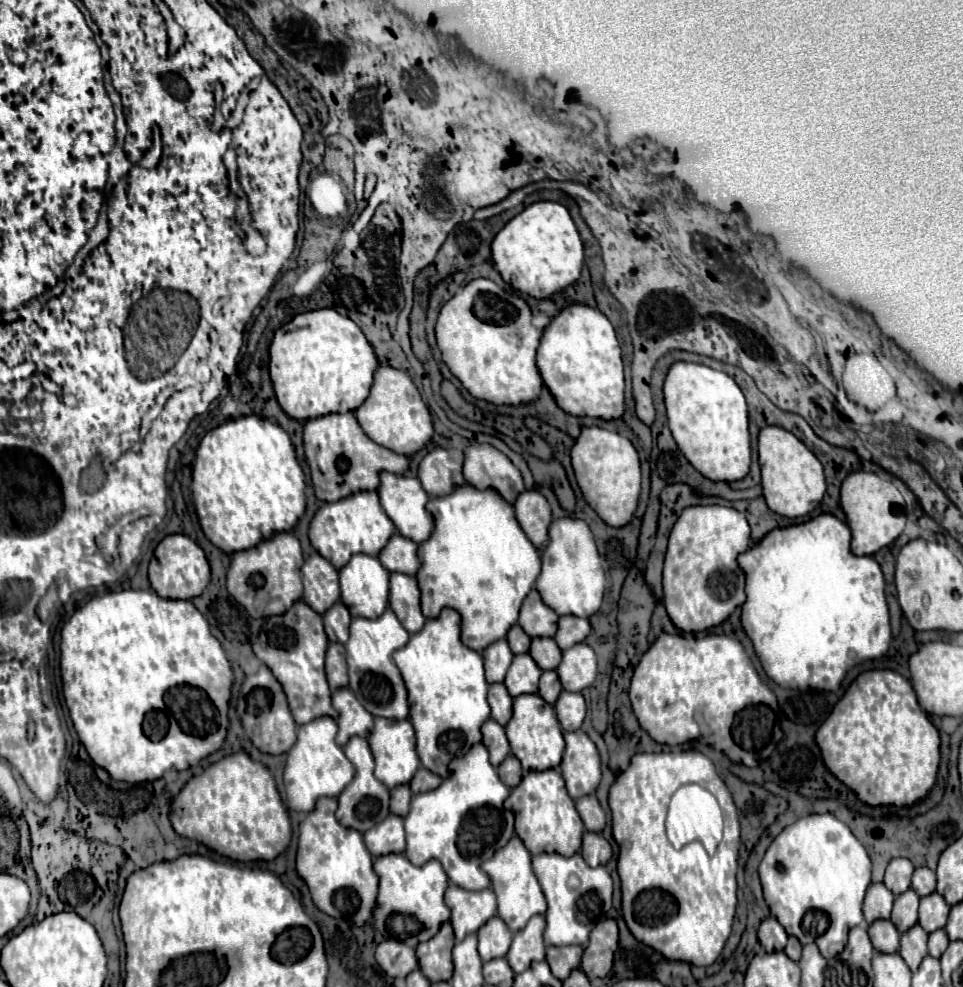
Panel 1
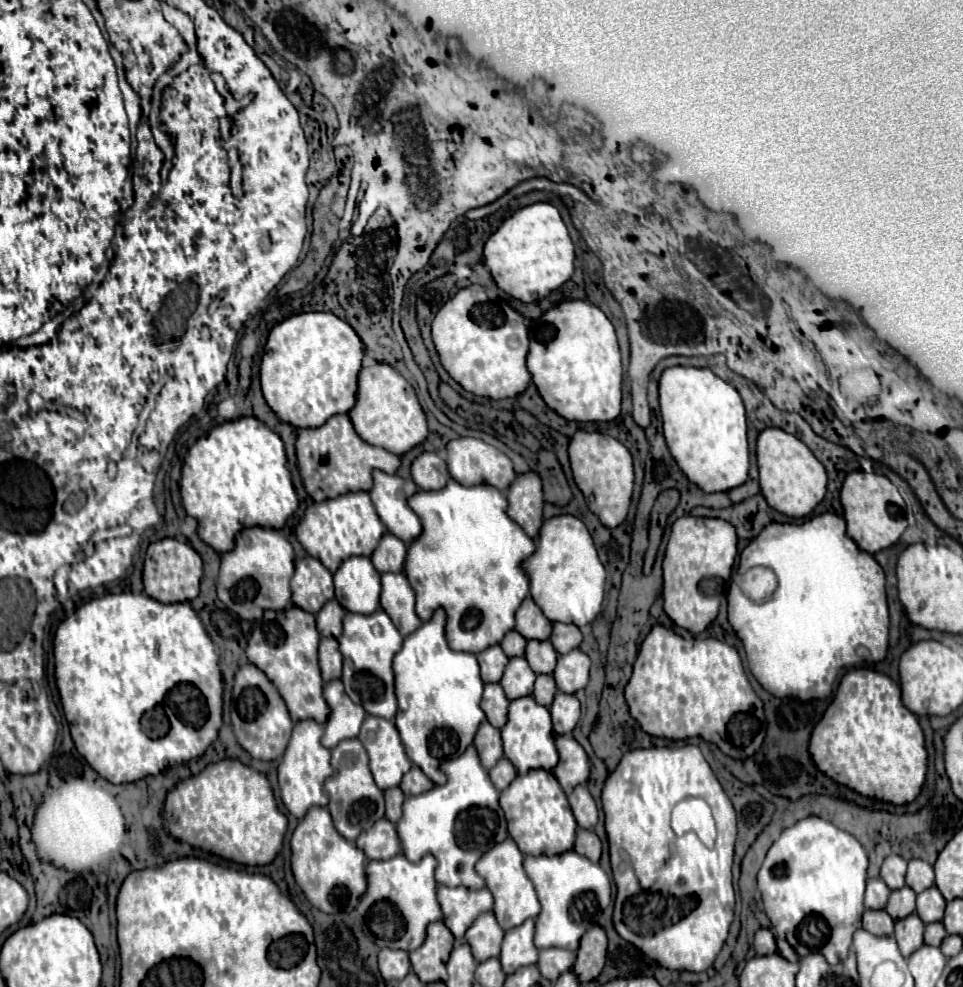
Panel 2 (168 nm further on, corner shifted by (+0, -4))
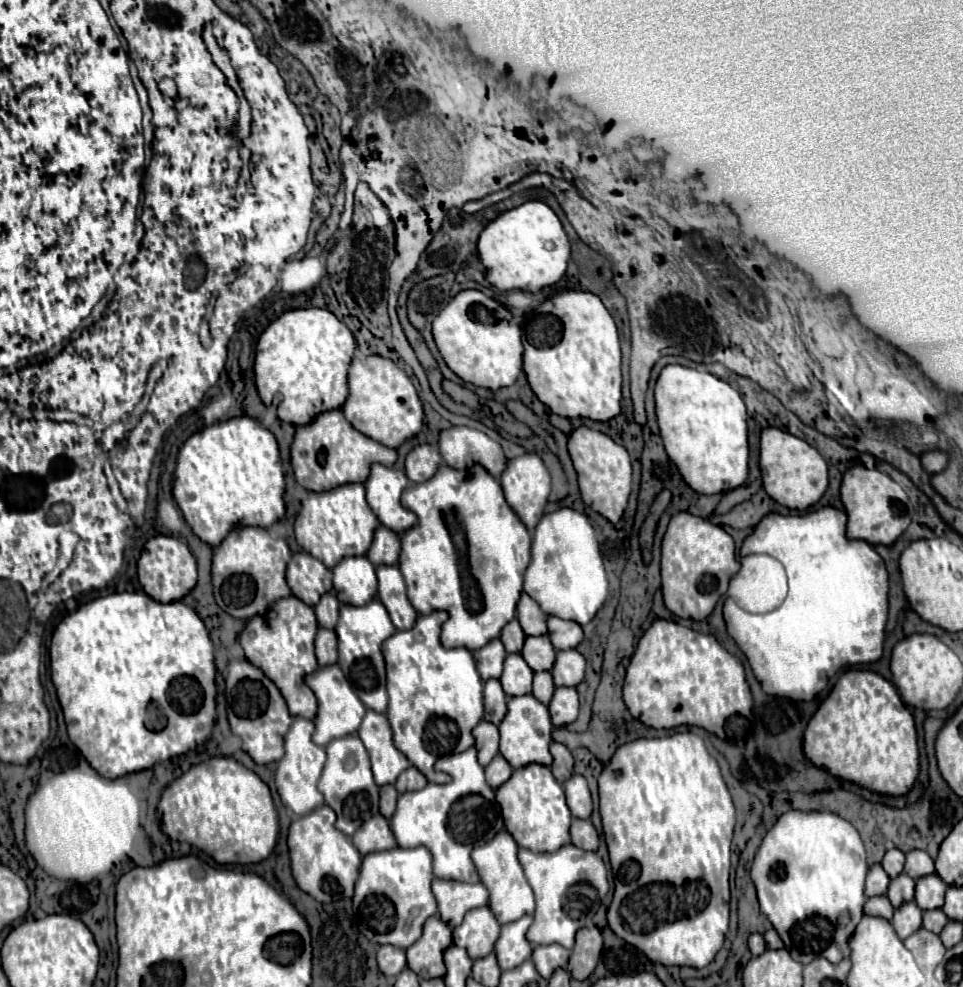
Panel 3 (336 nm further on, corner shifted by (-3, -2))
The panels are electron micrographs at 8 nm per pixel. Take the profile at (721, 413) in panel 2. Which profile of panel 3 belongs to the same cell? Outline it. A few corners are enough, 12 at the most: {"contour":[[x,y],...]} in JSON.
{"contour":[[665,365],[663,447],[697,493],[747,479],[747,411],[719,377]]}

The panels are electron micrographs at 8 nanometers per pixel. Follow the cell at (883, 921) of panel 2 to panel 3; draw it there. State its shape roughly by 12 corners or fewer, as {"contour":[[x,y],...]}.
{"contour":[[869,897],[865,915],[891,919],[893,905],[887,897]]}

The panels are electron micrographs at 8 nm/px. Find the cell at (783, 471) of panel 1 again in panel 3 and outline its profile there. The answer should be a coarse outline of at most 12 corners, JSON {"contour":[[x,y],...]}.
{"contour":[[777,427],[761,433],[763,489],[789,509],[821,499],[827,463]]}

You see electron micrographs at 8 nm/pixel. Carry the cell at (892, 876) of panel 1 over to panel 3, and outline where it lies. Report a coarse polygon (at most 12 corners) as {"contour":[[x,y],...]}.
{"contour":[[889,849],[881,861],[885,873],[893,879],[903,873],[905,855]]}

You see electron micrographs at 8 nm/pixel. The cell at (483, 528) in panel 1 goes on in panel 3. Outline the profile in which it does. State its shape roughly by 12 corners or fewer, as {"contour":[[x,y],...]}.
{"contour":[[481,465],[401,505],[399,569],[443,647],[515,619],[531,535]]}

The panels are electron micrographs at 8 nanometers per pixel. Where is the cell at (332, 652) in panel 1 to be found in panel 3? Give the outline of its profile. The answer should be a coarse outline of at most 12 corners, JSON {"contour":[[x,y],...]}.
{"contour":[[333,629],[315,635],[319,667],[337,663],[337,637]]}

